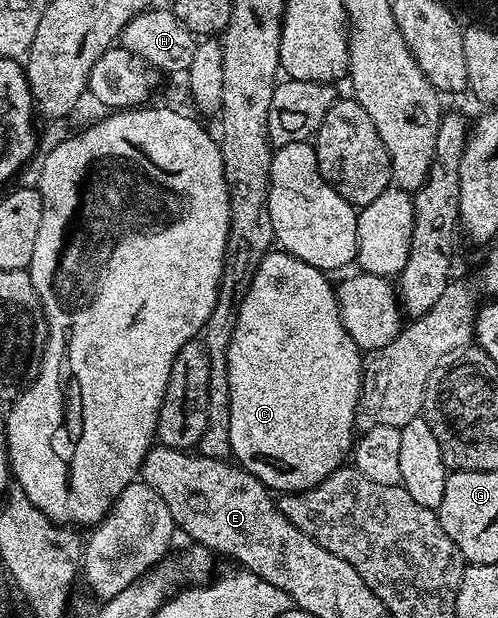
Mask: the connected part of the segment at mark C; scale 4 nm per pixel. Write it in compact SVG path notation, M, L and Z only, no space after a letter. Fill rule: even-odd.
M273 249L262 257L238 309L238 325L230 337L231 458L273 493L305 491L345 466L354 447L356 402L360 396L362 352L346 333L336 289L325 272L306 265L286 250Z

